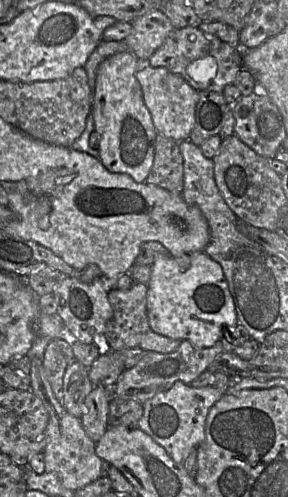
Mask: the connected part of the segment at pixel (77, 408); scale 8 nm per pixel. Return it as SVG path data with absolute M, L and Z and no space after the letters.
M75 360L66 368L64 374L62 405L68 413L80 419L84 413L86 397L92 389L88 368Z

